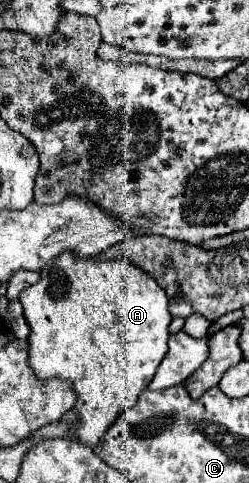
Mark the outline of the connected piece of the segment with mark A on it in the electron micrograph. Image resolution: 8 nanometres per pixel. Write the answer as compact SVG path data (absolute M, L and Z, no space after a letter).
M61 254L59 258L55 258L55 262L41 270L41 280L33 286L29 286L27 290L23 290L19 294L19 300L23 304L23 312L27 318L27 324L31 326L31 334L29 334L29 356L31 356L31 366L35 370L35 374L39 378L63 378L69 380L73 384L73 390L77 394L77 402L75 402L75 410L77 410L77 428L75 428L75 438L83 444L83 446L95 446L103 440L103 434L107 432L107 428L117 420L119 414L123 414L129 406L133 406L139 398L139 394L149 386L151 378L157 372L157 366L161 364L163 356L167 354L167 338L169 338L169 322L171 322L171 314L167 314L167 296L163 294L163 288L157 286L157 282L143 274L143 270L139 270L137 266L131 266L129 262L121 262L121 260L91 260L91 258L75 258L75 254Z

